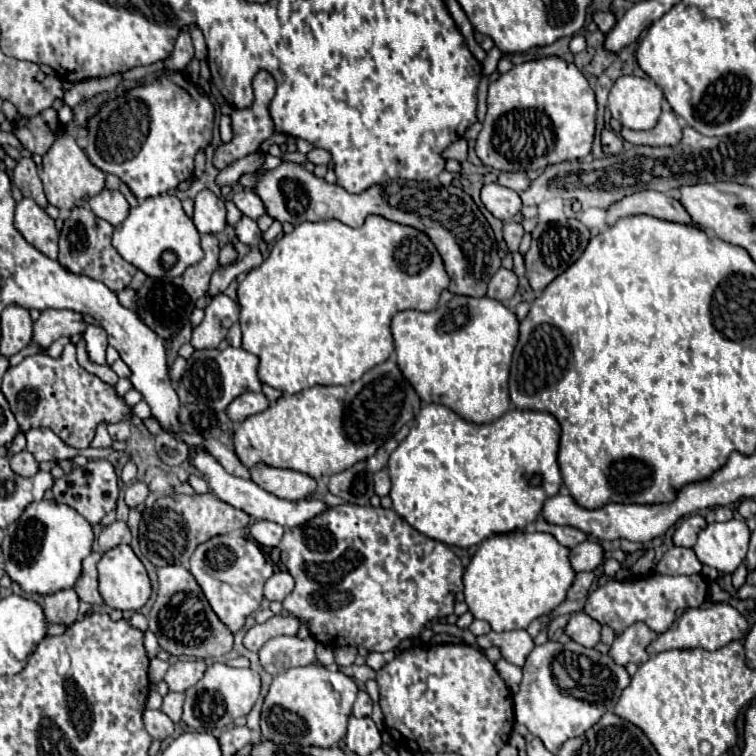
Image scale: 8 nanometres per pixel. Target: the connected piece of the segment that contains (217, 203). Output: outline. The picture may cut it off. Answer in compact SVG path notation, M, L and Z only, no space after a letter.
M202 190L194 198L194 226L200 234L216 234L226 226L224 200L212 190Z

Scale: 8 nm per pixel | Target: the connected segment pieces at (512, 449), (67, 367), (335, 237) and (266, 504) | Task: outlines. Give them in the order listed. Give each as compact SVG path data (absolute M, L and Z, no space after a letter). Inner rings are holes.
M428 404L414 418L408 436L390 454L392 508L424 536L458 548L478 546L492 534L520 532L534 524L544 502L556 496L562 486L562 474L556 462L558 440L560 426L548 412L508 410L496 422L474 424L462 420L448 406Z
M66 344L58 358L48 354L26 356L20 364L6 370L2 392L24 432L34 426L44 426L60 436L64 444L80 450L90 446L94 430L100 422L112 424L130 416L130 408L116 396L114 386L108 386L76 362L74 344Z
M368 216L366 222L360 228L350 228L338 220L322 220L322 222L304 222L296 226L290 234L284 234L272 248L266 260L254 268L252 272L246 274L246 278L238 286L238 302L240 302L240 326L242 326L242 348L256 354L260 358L258 366L258 376L264 384L278 388L282 394L296 394L304 388L322 384L322 386L332 386L332 384L350 384L358 380L364 372L370 368L386 362L392 354L392 334L390 334L390 320L396 312L402 310L422 310L422 312L432 312L438 306L440 292L448 288L448 274L444 268L444 262L440 258L440 252L432 244L432 240L412 228L404 226L392 220L386 220L382 216Z
M190 446L190 464L208 480L208 486L212 490L212 494L216 498L220 498L222 502L238 508L238 510L244 510L246 514L258 518L258 520L272 520L284 528L292 528L292 526L300 526L304 522L308 522L310 518L314 518L316 514L324 512L326 510L326 504L320 502L320 500L314 500L314 498L306 498L306 500L296 500L296 502L290 502L290 500L282 500L282 498L276 498L274 494L268 494L264 488L260 488L256 482L252 480L242 480L238 476L232 476L230 472L224 470L224 466L204 448L198 448L198 446Z

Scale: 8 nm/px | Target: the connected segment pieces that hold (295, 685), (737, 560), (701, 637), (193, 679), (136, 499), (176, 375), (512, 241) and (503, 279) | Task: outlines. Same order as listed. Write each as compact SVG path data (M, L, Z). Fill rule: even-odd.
M320 664L290 668L274 676L268 696L264 698L260 718L262 736L278 744L294 742L300 746L334 746L346 734L356 694L358 688L354 680L340 670L328 670Z
M728 520L708 524L694 544L694 552L702 564L708 564L724 574L732 574L746 558L750 530L744 520Z
M714 604L710 608L688 608L682 616L676 618L676 622L662 632L646 650L650 656L664 652L664 650L672 650L672 648L704 648L704 650L718 650L722 646L726 646L732 640L742 640L748 632L748 622L744 620L744 616L732 608L730 604Z
M190 660L190 662L176 662L166 672L164 680L172 692L186 692L192 688L206 672L208 664L204 660Z
M134 482L126 488L126 494L124 494L124 500L130 508L136 508L138 504L142 504L148 496L148 486L144 482Z
M178 357L173 365L170 367L169 376L171 380L179 380L184 375L184 372L187 370L187 361Z
M510 222L510 224L504 224L504 240L506 240L506 246L508 250L514 254L518 252L518 246L520 246L520 240L524 236L524 230L518 222Z
M500 268L492 278L490 278L490 284L488 284L488 298L494 298L498 302L504 302L504 300L510 300L514 296L518 288L518 278L512 270L506 270L506 268Z

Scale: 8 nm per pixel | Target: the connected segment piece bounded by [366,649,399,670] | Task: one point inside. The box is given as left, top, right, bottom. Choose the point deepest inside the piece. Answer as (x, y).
(375, 661)

